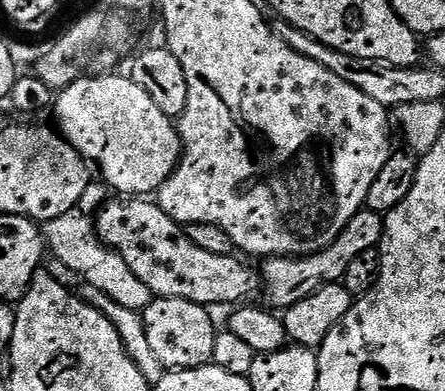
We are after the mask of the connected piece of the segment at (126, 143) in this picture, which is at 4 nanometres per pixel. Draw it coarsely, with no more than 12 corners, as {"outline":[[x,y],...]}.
{"outline":[[82,75],[56,128],[121,195],[181,161],[174,118],[132,76]]}

